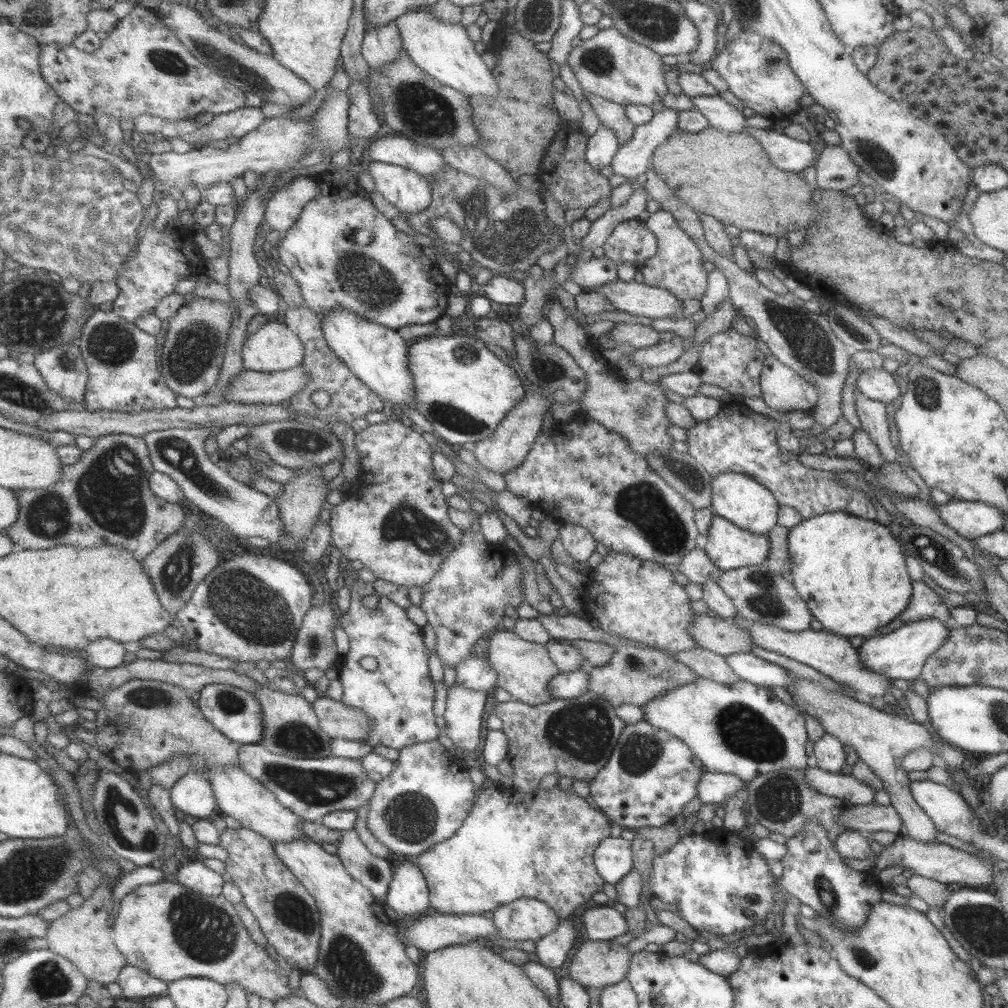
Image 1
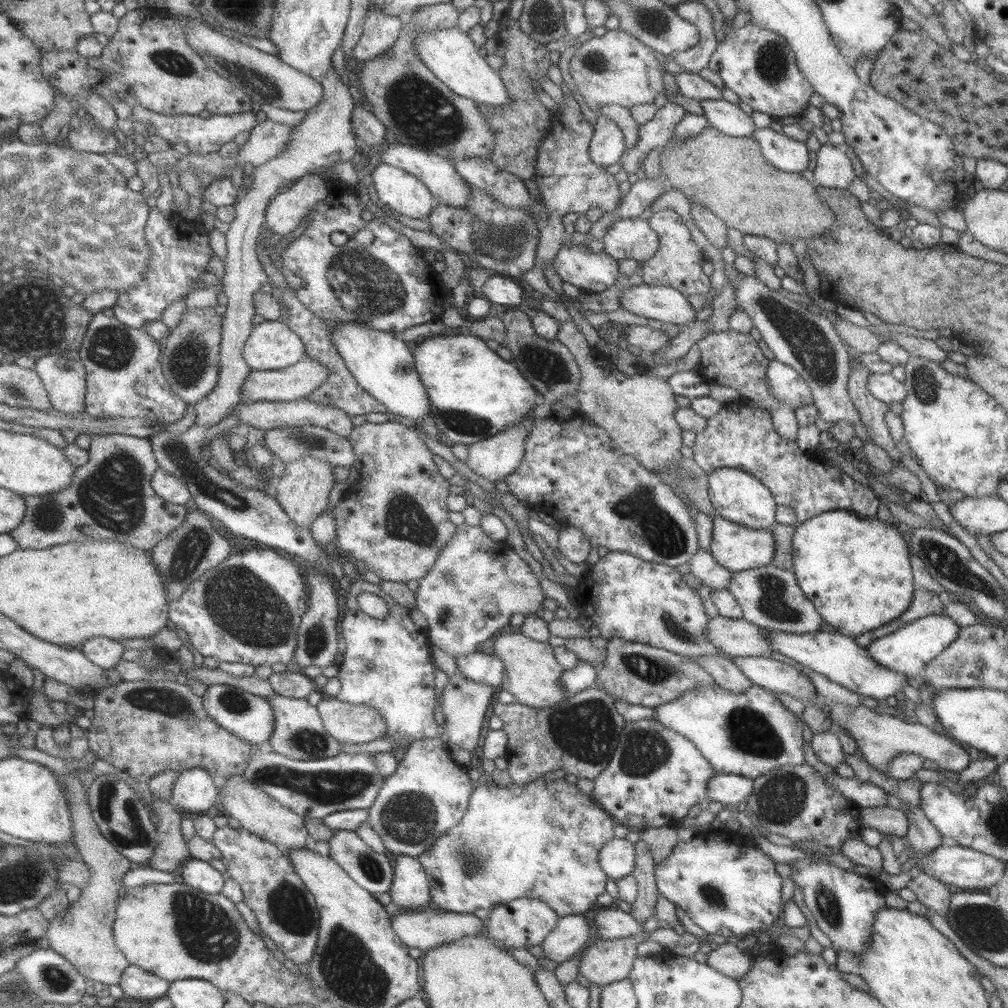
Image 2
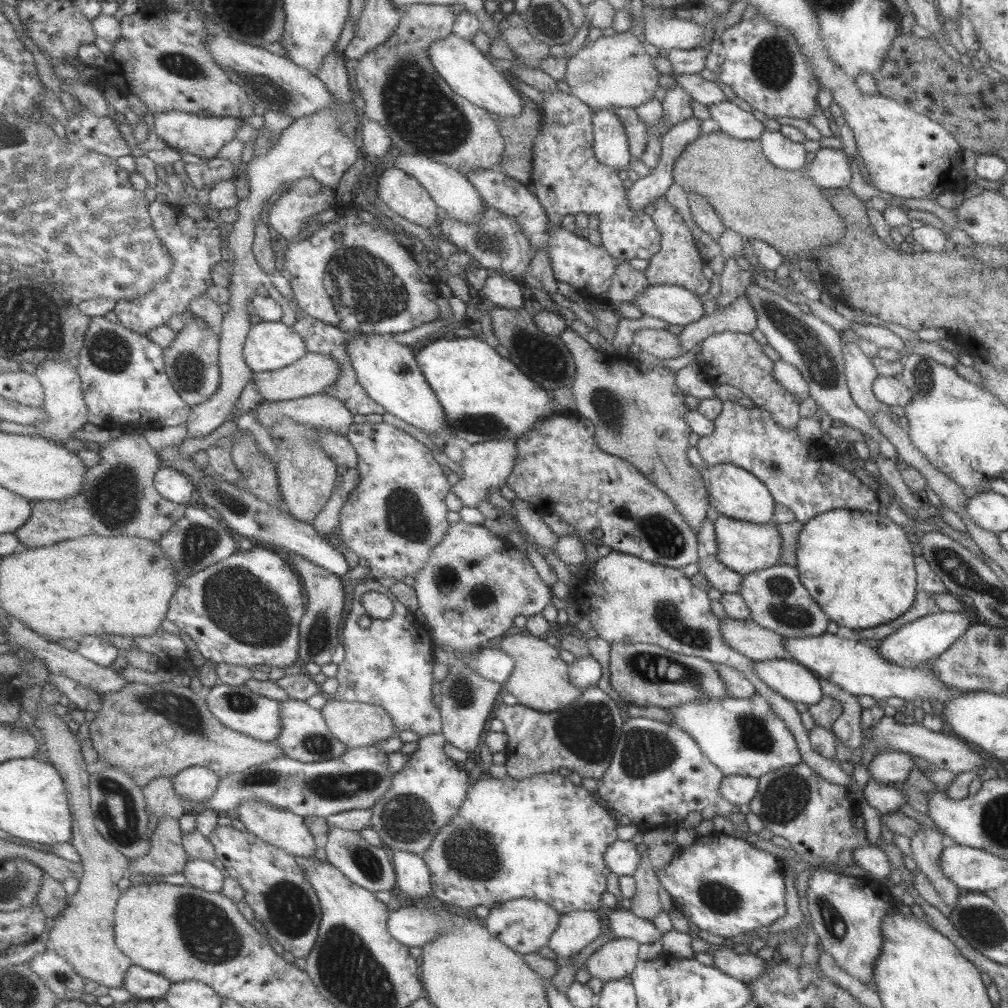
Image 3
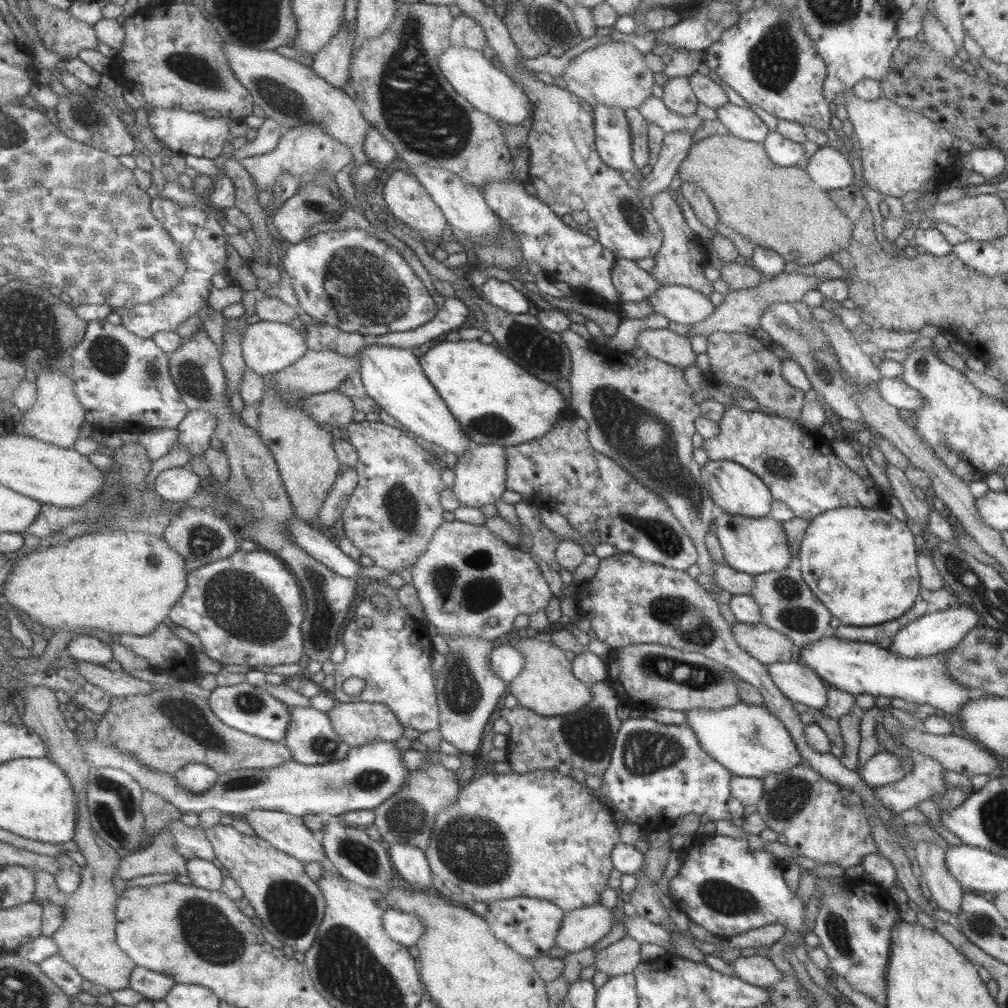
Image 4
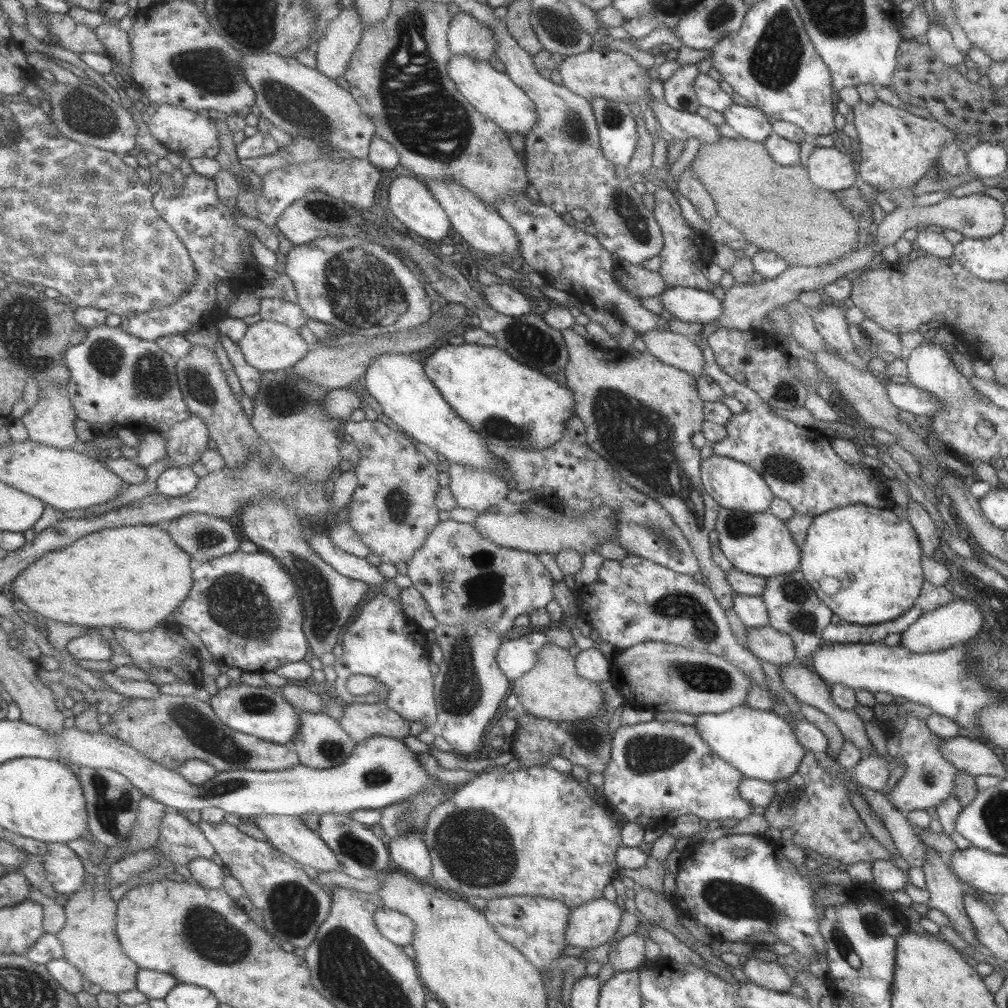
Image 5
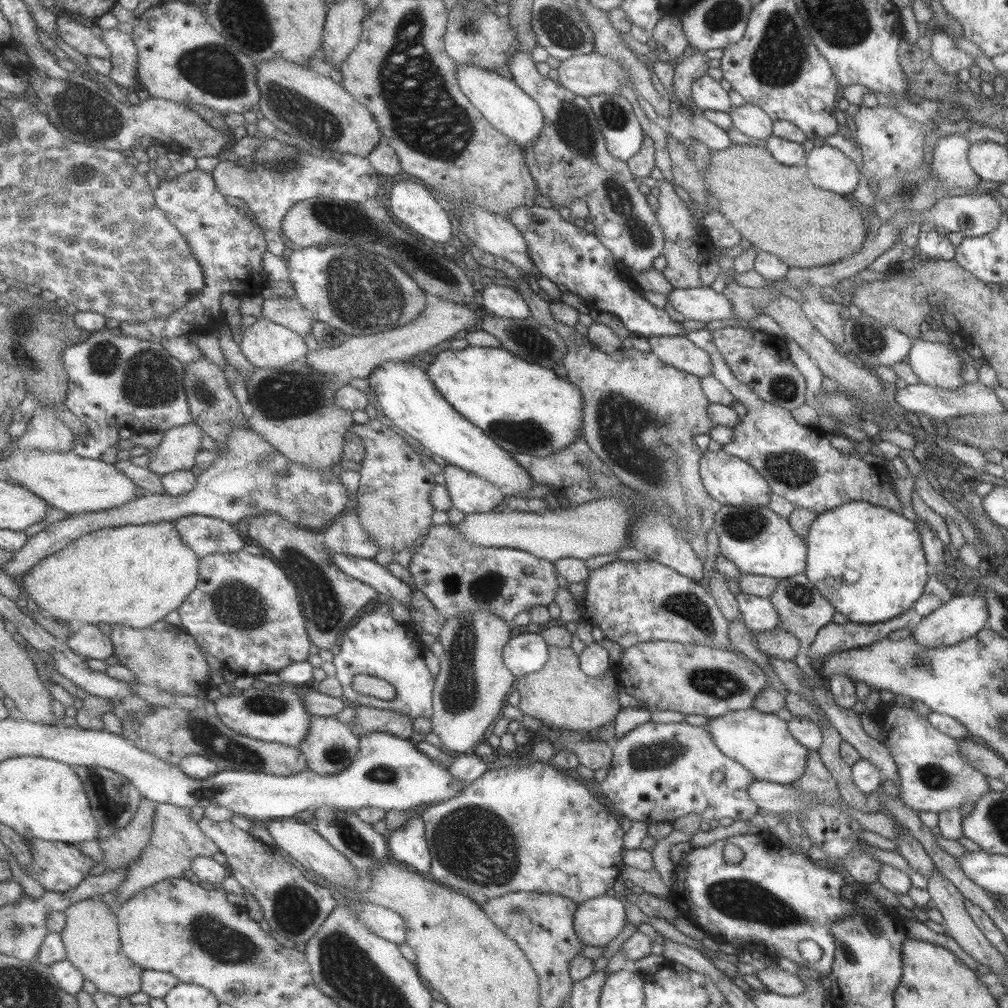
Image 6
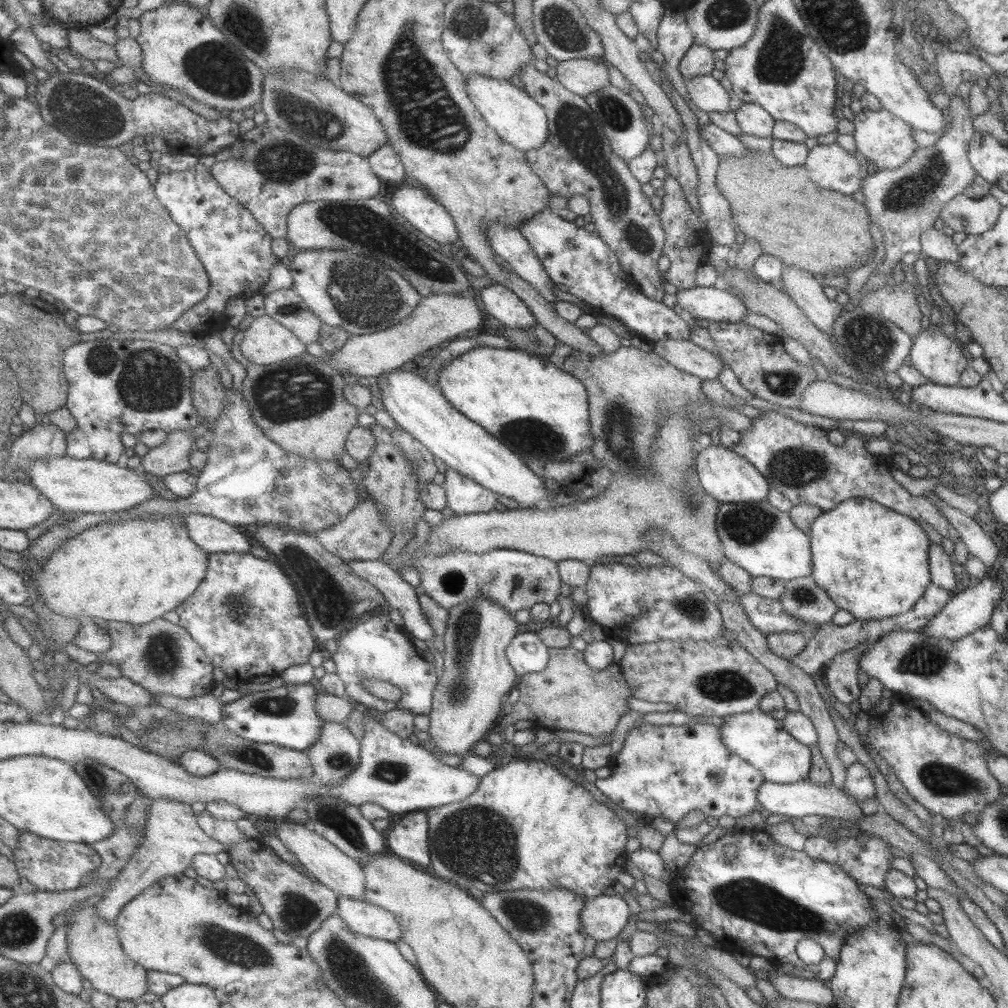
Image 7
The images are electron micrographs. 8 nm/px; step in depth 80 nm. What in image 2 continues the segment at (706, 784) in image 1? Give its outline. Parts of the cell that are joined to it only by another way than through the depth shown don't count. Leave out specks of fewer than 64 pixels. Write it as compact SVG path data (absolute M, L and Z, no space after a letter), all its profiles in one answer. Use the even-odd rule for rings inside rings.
M713 774L707 782L706 802L720 802L723 806L737 805L753 790L753 782L740 775Z

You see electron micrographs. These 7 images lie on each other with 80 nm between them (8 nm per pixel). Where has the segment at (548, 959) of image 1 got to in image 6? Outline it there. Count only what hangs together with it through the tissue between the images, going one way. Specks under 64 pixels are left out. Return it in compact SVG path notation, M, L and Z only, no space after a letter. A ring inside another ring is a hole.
M617 895L584 900L575 912L575 932L581 944L606 945L625 925L624 902Z

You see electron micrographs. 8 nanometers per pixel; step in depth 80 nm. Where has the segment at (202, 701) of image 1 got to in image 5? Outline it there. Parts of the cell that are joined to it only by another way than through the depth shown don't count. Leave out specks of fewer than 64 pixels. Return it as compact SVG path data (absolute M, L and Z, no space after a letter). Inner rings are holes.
M233 683L229 688L223 688L214 695L210 699L214 712L235 730L277 744L291 742L300 730L301 714L296 706L285 699L282 688Z

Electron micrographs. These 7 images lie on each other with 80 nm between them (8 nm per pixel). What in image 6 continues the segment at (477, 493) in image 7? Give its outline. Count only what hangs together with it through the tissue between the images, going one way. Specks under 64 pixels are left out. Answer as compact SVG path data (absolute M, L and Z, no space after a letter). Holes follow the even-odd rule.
M447 464L443 472L455 508L468 515L499 509L505 493L485 477L457 465Z

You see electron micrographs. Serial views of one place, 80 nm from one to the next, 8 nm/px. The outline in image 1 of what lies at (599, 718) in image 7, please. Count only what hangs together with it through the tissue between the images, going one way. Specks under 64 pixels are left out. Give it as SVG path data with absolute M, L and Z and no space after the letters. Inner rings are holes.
M513 630L496 632L489 641L490 651L488 660L499 673L496 687L508 691L512 698L526 704L547 704L555 700L549 692L549 684L561 674L553 658L549 655L549 649L545 644L533 643L521 638Z

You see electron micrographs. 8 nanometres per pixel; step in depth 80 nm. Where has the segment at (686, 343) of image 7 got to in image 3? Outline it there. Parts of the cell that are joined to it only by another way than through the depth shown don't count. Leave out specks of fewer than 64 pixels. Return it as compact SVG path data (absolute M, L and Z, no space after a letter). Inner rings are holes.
M641 328L632 334L632 343L639 346L640 352L647 352L657 358L677 358L680 352L678 338L666 329Z

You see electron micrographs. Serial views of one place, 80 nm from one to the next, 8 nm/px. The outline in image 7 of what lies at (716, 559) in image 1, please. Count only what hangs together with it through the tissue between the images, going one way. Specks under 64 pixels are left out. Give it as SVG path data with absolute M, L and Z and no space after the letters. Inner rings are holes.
M766 500L760 502L720 503L715 519L716 535L724 558L737 564L751 576L791 580L809 576L811 553L809 534L801 532L787 512L777 510Z

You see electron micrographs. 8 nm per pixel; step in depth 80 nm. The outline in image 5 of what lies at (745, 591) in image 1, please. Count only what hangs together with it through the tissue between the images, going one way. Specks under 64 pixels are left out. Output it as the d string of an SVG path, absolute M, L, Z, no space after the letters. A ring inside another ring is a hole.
M800 569L782 575L771 575L765 577L765 580L765 586L759 597L769 616L768 625L791 637L795 646L794 663L803 666L803 658L809 659L820 646L821 631L831 622L831 609L817 598Z

